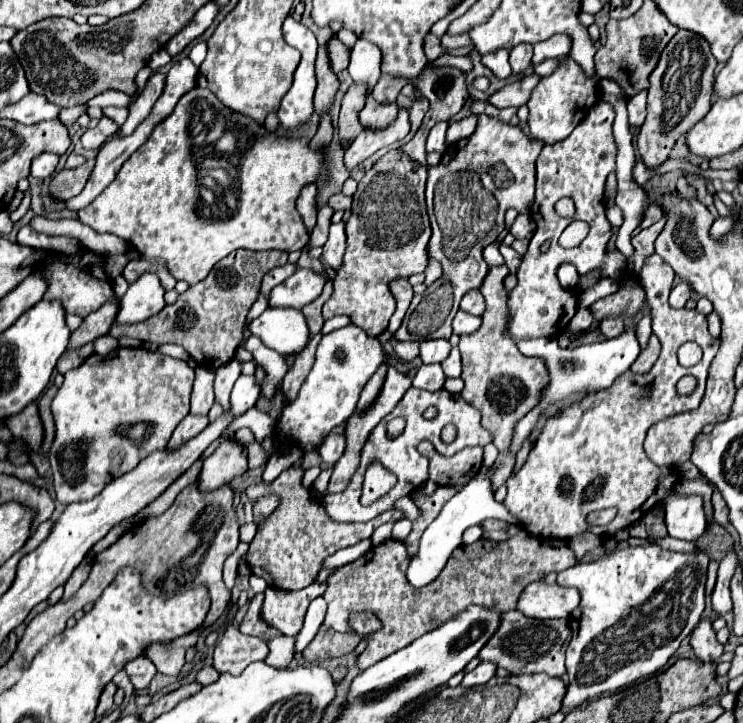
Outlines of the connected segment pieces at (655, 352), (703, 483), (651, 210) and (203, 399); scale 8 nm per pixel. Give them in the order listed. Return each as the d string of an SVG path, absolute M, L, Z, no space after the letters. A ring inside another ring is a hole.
M651 334L649 344L641 350L639 358L633 362L631 372L635 372L635 374L645 374L645 372L649 372L649 370L653 368L655 360L657 360L657 356L659 356L659 350L661 350L661 344L659 344L657 336L655 336L655 334Z
M695 478L695 480L683 480L677 484L677 490L683 492L683 494L699 494L703 496L705 500L705 514L707 516L713 516L713 506L711 506L711 494L713 494L713 488L711 488L711 482L705 480L705 478Z
M651 204L651 206L645 210L645 218L643 218L643 222L641 222L641 228L647 228L647 226L655 224L661 216L663 216L661 208L659 208L657 204Z
M195 368L195 384L191 392L191 414L207 414L213 406L213 380L215 370L209 368Z

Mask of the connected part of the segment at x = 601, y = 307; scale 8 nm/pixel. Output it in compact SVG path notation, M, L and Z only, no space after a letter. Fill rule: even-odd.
M627 276L621 282L621 290L617 294L611 294L607 298L597 300L591 310L595 312L595 320L603 318L615 318L615 316L635 316L645 300L645 292L641 286L637 286L635 278Z

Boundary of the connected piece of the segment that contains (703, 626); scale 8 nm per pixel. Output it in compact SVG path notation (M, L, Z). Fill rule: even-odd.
M705 618L697 624L697 628L691 632L689 644L701 662L713 662L723 654L723 644L717 642L715 630L713 630L709 618Z

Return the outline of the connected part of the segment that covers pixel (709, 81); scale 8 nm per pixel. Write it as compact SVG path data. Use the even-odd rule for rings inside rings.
M679 30L661 52L659 64L649 76L651 88L647 94L647 120L641 126L637 140L645 168L655 170L657 166L661 166L669 158L675 142L709 112L715 66L717 60L711 56L709 44L693 32Z

